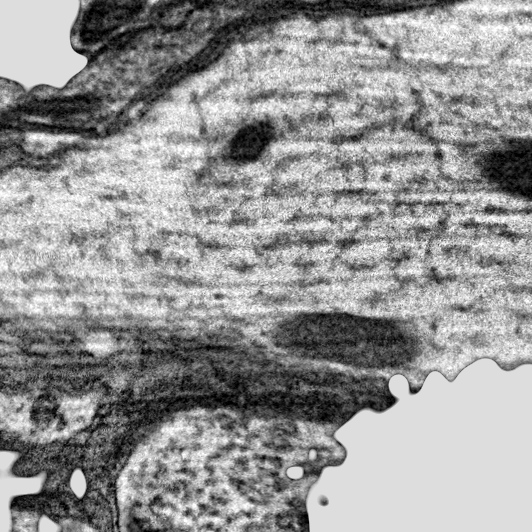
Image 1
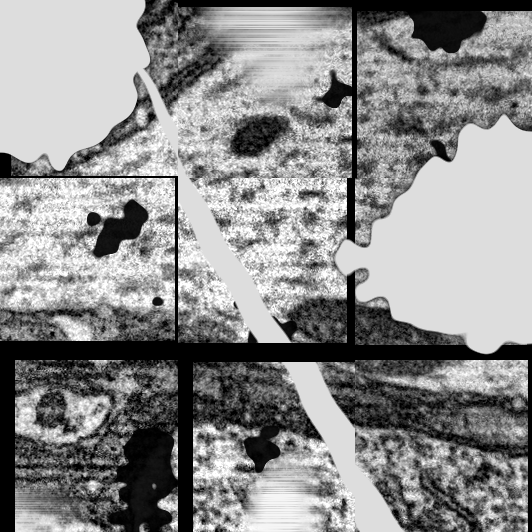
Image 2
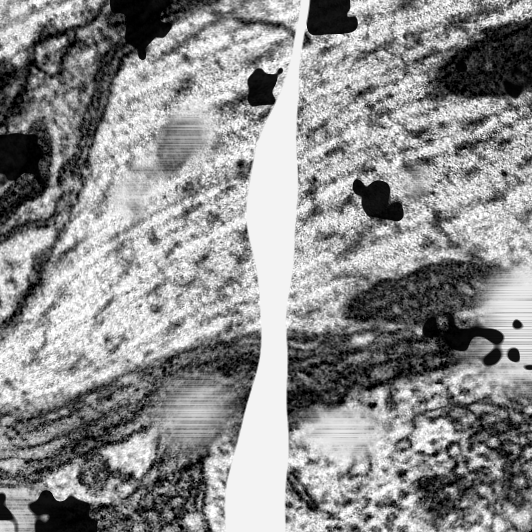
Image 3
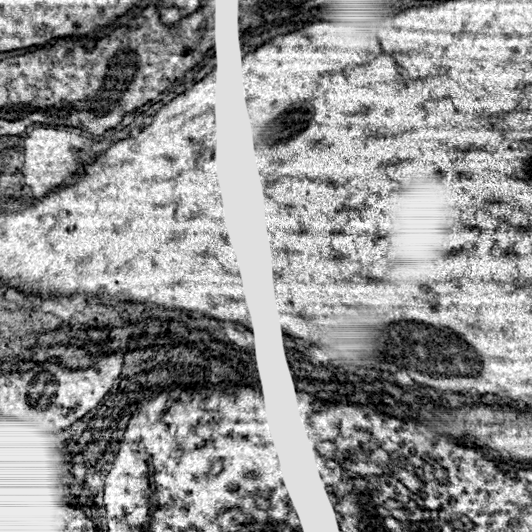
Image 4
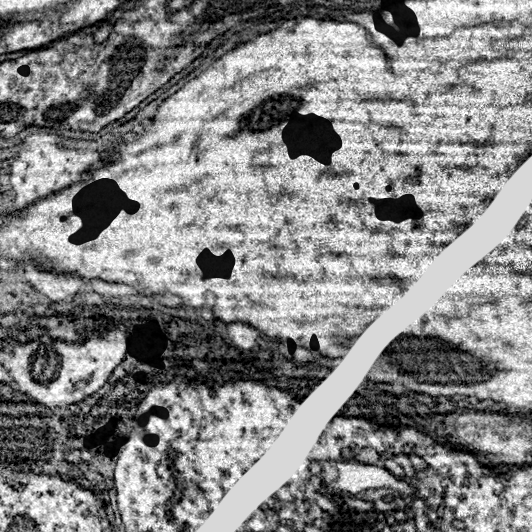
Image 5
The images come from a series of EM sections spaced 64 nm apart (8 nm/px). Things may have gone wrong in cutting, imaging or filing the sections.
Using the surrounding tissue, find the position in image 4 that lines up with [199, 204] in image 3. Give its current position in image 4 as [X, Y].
[270, 187]

